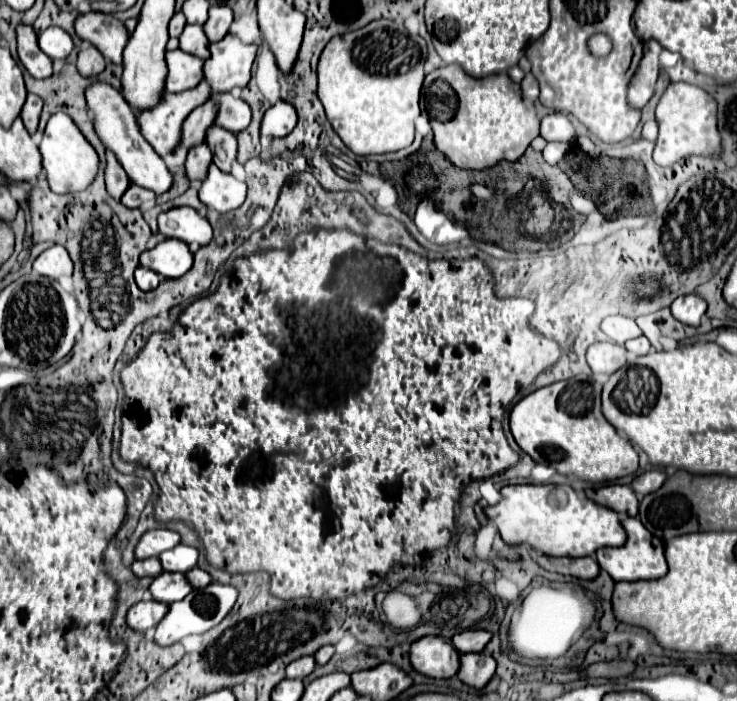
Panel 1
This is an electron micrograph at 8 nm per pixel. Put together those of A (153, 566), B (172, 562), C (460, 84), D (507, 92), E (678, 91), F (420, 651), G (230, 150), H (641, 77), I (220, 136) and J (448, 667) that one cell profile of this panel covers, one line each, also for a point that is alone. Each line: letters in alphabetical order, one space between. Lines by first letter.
A
B
C D
E
F J
G I
H

